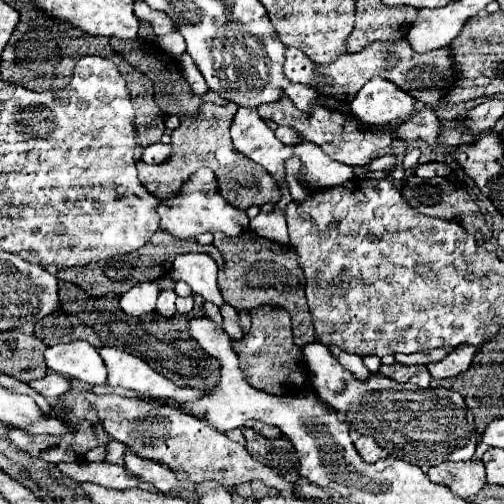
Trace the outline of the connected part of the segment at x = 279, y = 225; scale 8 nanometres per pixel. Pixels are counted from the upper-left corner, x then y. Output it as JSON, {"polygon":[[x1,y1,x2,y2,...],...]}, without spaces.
{"polygon":[[272,211,272,213,258,213,252,221,250,221,250,229,256,231,258,235,264,235,266,239,272,239,276,243,282,245,290,245,290,237,288,237,288,227,286,227,286,219,280,211]]}

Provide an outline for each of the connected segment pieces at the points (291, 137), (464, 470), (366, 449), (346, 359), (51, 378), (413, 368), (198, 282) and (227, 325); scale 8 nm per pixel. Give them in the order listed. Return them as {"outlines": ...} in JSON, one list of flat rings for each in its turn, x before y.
{"outlines":[[[276,127,274,133,276,133,276,139,286,143,286,145,294,145,294,143,302,141,302,135,292,127]],[[444,461,440,465,430,467,428,477,434,483,448,485,458,497,468,499,476,495,484,485,486,485,486,475,484,475,484,465,482,461]],[[358,437,356,441,354,441,354,447,356,447,356,451,360,453,360,457,366,461,366,463,376,463,378,459,380,459,380,453,382,453,382,447,374,441,374,439,370,439,370,437]],[[330,347,332,349,332,353,338,359,340,365,344,365,356,379,360,379,360,381,364,381,364,379,368,379,368,377,372,377,374,373,370,373,366,367,364,367,364,363,362,363,362,357,356,354,350,354,346,351,338,349,338,347]],[[50,373,42,379,36,379,36,381,30,381,28,383,32,389,36,389,40,395,44,395,50,403,54,403,62,393,70,391,72,389,72,381,58,375,58,373]],[[392,363,392,365,382,365,380,373,398,381,398,383,414,383,420,387,428,387,432,381,430,371,426,365,402,365,402,363]],[[184,253,174,259,172,279,186,281,192,293,220,305,224,299,216,287,216,261,208,253]],[[222,303,220,313,224,317,224,331,230,335,230,339,240,339,242,329,238,325,238,311,230,303]]]}

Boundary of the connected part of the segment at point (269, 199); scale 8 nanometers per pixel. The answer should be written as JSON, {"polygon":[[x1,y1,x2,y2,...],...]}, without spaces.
{"polygon":[[202,103,198,113,194,117,180,117,180,127,174,129,172,133,172,159,164,165,152,167,146,165,144,161,138,161,138,177,144,183,144,187,156,195,160,201,164,199,172,199,174,195,180,193,182,183,190,179,192,173,196,173,200,167,208,167,214,171,216,175,216,183,218,183,218,191,220,195,234,207,238,209,248,209,252,205,264,205,264,203,278,203,282,199,282,191,276,179,272,179,272,175,260,167,258,163,254,163,252,159,244,157,240,151,236,151,232,147,230,135,228,135,228,127,232,121,232,115,236,113,238,105,236,103,226,103,226,105,214,105,214,103]]}

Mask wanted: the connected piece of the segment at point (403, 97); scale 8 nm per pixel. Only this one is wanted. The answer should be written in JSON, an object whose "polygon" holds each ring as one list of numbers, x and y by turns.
{"polygon":[[372,77,352,99,350,111,366,123,404,121,414,113,416,99,392,81]]}

